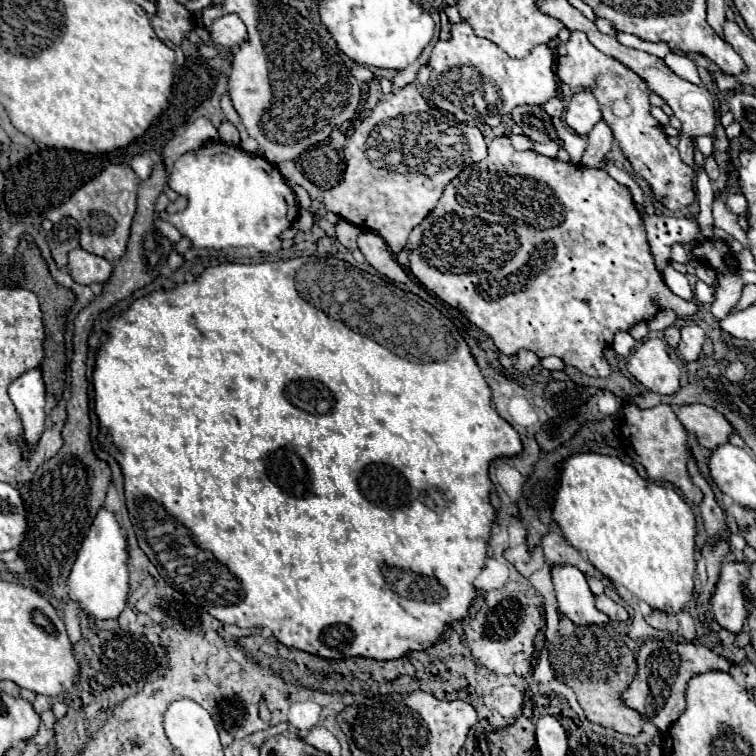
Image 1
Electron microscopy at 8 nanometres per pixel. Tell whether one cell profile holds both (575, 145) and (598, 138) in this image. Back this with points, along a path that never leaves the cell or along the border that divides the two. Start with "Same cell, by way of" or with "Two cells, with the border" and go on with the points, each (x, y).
Two cells, with the border (579, 165), (582, 160), (582, 154), (584, 154), (584, 150), (588, 148), (587, 140)

